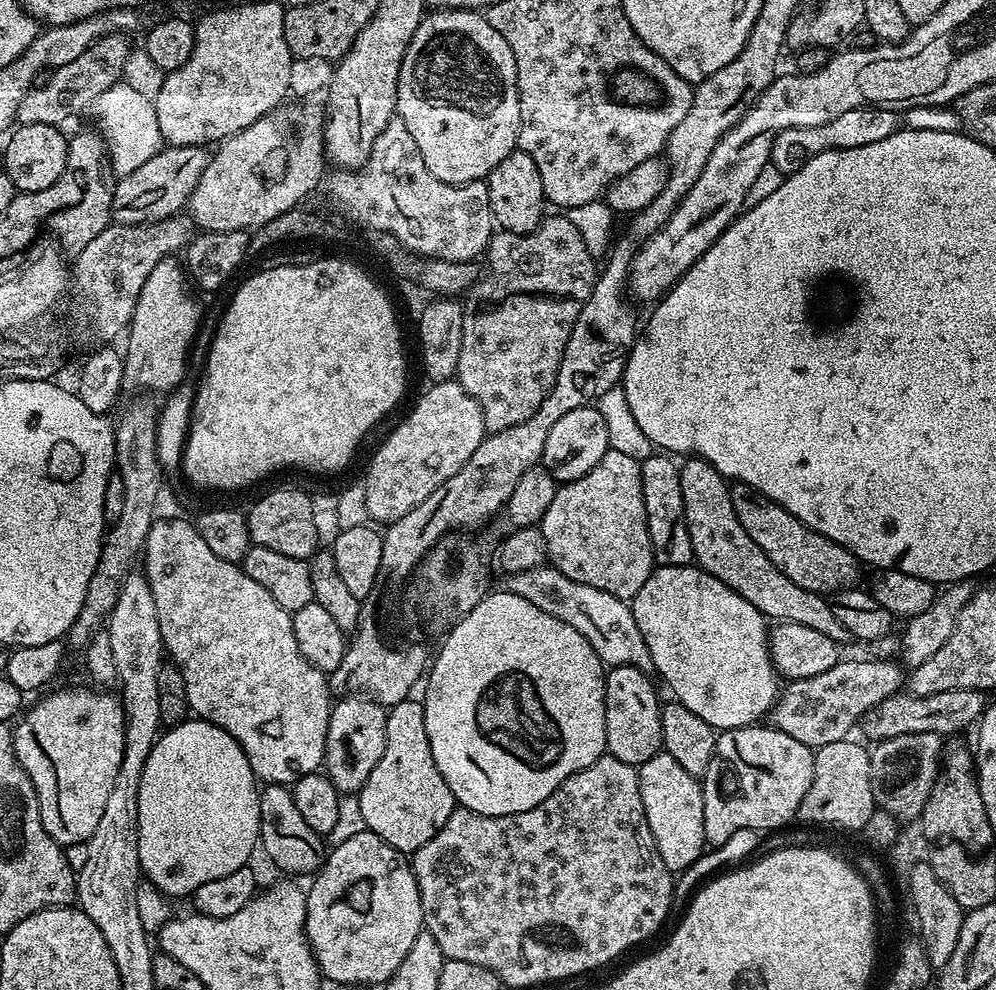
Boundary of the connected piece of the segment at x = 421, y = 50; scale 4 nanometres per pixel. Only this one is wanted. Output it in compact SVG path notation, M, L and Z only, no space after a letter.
M441 8L425 15L402 58L396 110L399 120L406 122L406 130L414 137L414 146L418 146L426 170L447 184L484 180L502 158L517 151L520 99L516 89L516 63L506 38L490 26L487 15L467 8Z

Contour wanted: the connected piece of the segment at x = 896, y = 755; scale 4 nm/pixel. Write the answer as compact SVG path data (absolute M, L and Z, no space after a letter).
M934 732L881 740L870 752L870 786L877 809L901 822L919 821L942 763L942 740Z

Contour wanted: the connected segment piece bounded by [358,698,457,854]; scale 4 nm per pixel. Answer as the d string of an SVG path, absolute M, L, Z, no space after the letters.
M416 698L396 700L387 714L386 750L382 750L378 766L370 770L370 778L366 778L358 793L360 816L367 831L378 834L400 852L411 854L426 846L446 826L446 818L450 818L457 802L434 762L426 738L423 703Z

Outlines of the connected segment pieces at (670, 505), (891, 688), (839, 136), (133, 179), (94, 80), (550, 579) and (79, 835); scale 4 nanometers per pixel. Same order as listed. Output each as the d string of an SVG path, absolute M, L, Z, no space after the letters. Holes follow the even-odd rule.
M653 454L640 461L642 498L646 510L646 526L650 534L652 559L662 568L686 566L692 564L694 560L688 519L684 516L680 464L672 460L675 459L668 454Z
M844 658L830 666L830 670L814 674L814 678L788 680L781 687L776 703L772 705L771 727L782 734L790 734L794 742L802 742L802 746L813 750L845 739L851 733L848 731L859 725L864 713L869 712L887 696L897 695L901 691L906 672L895 659L893 660Z
M869 106L855 108L838 115L822 126L791 127L777 134L771 144L771 158L769 163L775 166L780 173L791 175L793 170L804 163L809 156L828 152L830 149L856 149L858 146L868 146L873 142L880 142L897 131L898 116L893 109Z
M171 146L154 153L138 170L119 177L115 181L112 194L113 209L122 215L123 223L139 224L145 219L144 216L156 204L156 220L165 220L167 216L177 215L187 205L194 186L198 186L198 178L202 178L202 170L206 170L208 157L207 147L201 146Z
M112 32L103 36L90 50L85 50L74 62L66 62L66 66L51 69L48 81L37 83L22 98L16 114L16 124L55 124L63 125L63 120L79 114L83 108L91 109L99 96L106 94L110 86L121 83L124 78L126 58L130 51L129 37Z
M551 566L513 572L507 579L506 591L518 598L526 598L526 602L538 606L538 610L546 610L546 614L566 622L566 626L574 626L574 630L578 630L578 634L582 634L582 638L594 646L594 654L598 654L605 666L629 664L646 673L653 671L646 638L642 638L638 622L634 622L629 601L619 600L614 594L606 594L606 590L574 582L574 578L566 578L566 574Z
M87 687L64 688L61 692L50 693L45 700L23 713L22 719L15 725L16 732L14 728L10 736L16 761L22 770L26 770L41 801L56 800L56 816L64 828L52 826L48 828L48 833L61 846L85 843L94 834L98 821L102 819L102 810L106 810L106 798L110 798L110 790L114 790L114 778L118 778L118 766L124 753L123 703L108 693L111 691ZM44 756L52 763L52 768L44 768Z

